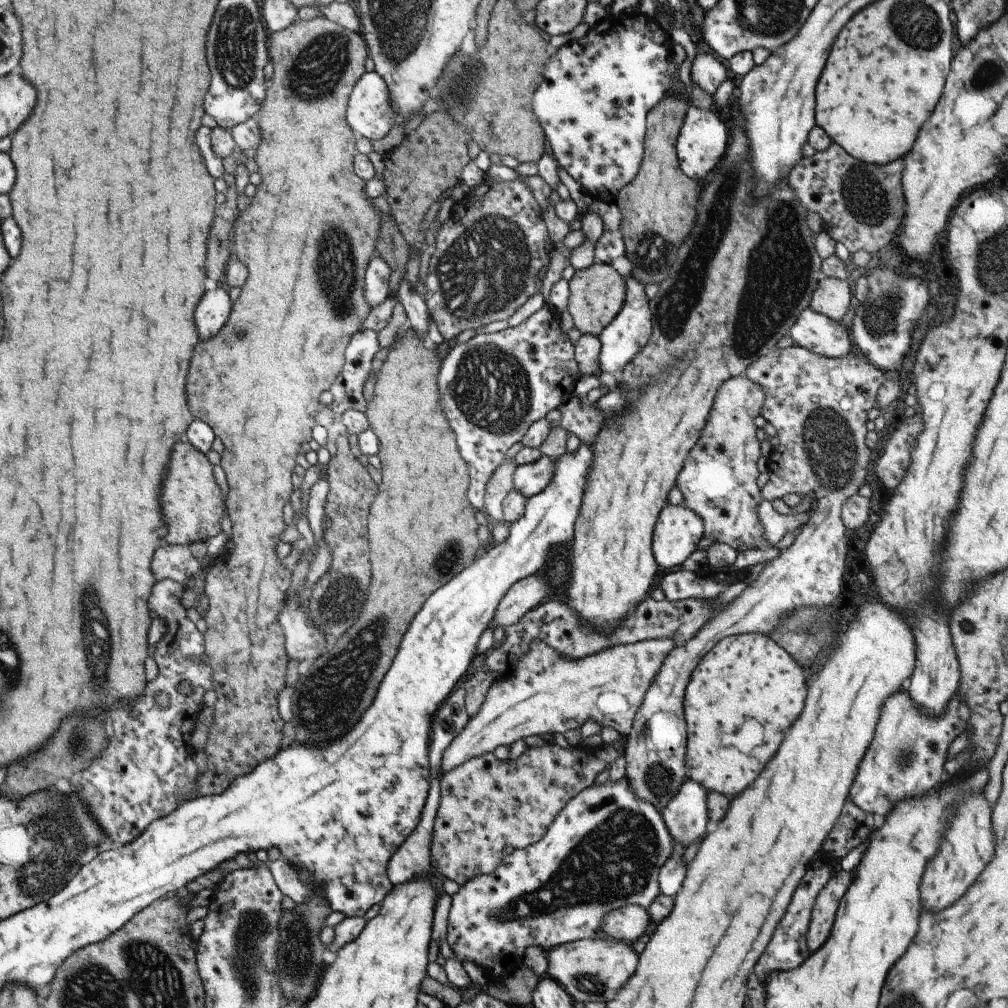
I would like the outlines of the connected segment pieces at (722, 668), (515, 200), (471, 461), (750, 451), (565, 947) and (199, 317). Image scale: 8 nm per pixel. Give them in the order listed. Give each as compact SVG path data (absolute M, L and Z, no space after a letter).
M763 633L729 635L697 662L683 695L686 776L706 791L735 796L747 788L775 754L805 698L799 664Z
M486 178L471 188L469 194L455 201L448 219L439 226L434 236L424 278L425 306L442 340L455 339L463 330L474 330L489 322L507 320L529 297L540 292L541 280L537 274L549 266L550 252L554 246L541 214L529 187L521 180L496 182Z
M548 303L531 314L516 326L508 327L495 333L476 334L463 343L456 343L441 362L437 374L439 404L447 426L453 430L457 450L467 466L469 484L467 484L467 502L475 510L483 511L485 484L504 460L505 452L520 442L523 434L533 422L544 418L551 410L573 397L573 386L579 372L574 359L574 348L567 334L559 326L559 313Z
M747 376L725 380L715 392L707 420L697 442L687 452L674 485L682 495L680 505L701 517L703 538L709 538L711 544L727 544L738 554L771 548L757 520L757 507L763 498L755 483L755 462L766 448L755 436L753 420L760 414L764 400L763 388L747 380Z
M581 939L559 944L547 952L546 976L559 984L575 1002L604 1002L613 1000L615 992L635 972L637 956L631 945L615 939Z
M223 288L207 290L195 306L195 328L199 338L209 338L219 332L231 310L231 300Z

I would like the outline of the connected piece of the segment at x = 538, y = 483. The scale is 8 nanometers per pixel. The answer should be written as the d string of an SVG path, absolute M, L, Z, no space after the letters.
M541 456L537 462L524 465L517 465L513 472L513 483L511 488L519 494L523 494L525 498L541 492L549 480L553 480L553 468L555 468L557 458L547 458Z

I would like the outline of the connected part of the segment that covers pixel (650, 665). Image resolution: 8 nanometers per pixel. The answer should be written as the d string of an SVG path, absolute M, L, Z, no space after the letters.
M669 638L647 639L629 644L616 644L577 660L567 660L559 656L559 652L549 648L543 640L531 641L527 652L515 662L515 668L491 684L475 716L468 717L463 730L449 742L447 748L444 748L439 764L439 778L443 776L443 772L457 768L470 758L492 753L497 746L507 746L515 740L524 740L533 735L542 737L555 732L577 730L587 720L593 720L601 727L610 726L620 735L629 734L633 717L643 702L647 688L655 680L655 674L659 672L663 659L673 648L674 641Z

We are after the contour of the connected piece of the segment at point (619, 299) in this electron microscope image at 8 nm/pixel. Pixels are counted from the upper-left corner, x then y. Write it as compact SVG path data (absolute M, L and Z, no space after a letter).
M594 262L585 270L576 270L568 280L568 299L566 311L571 316L573 326L581 334L598 336L602 328L615 318L621 310L625 294L625 280L610 264Z

